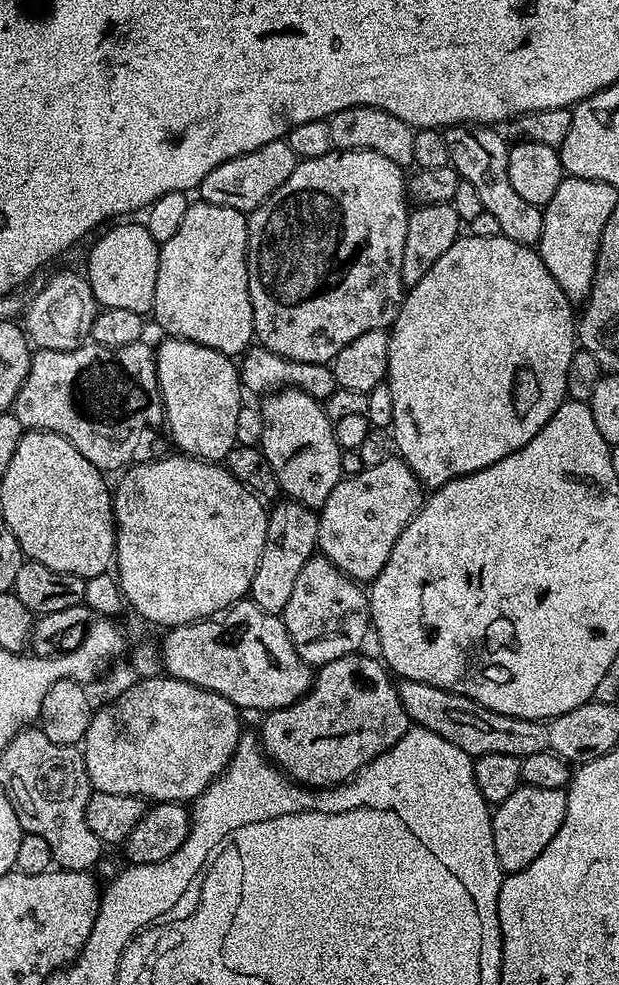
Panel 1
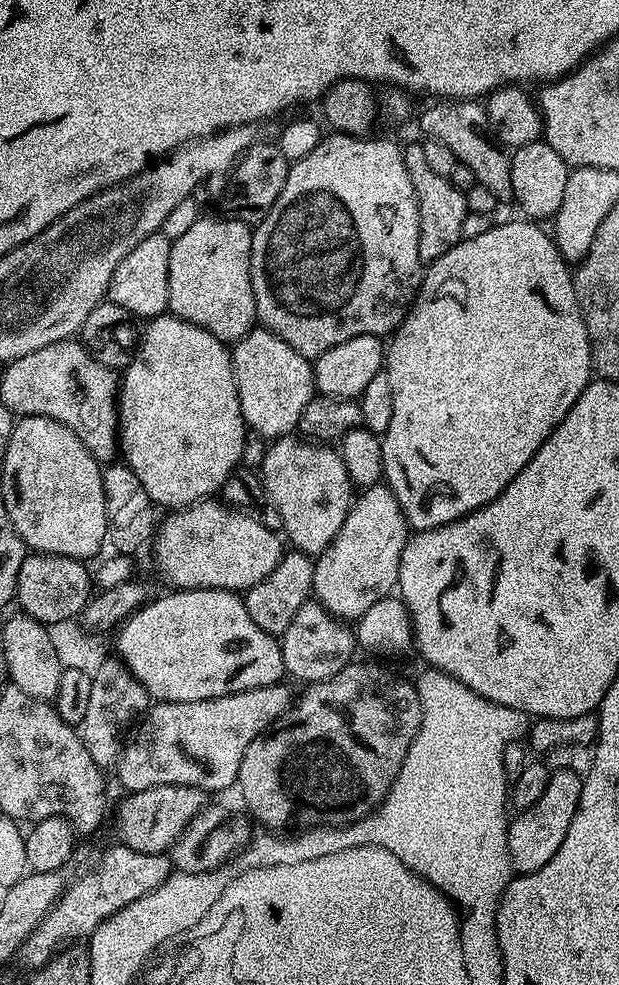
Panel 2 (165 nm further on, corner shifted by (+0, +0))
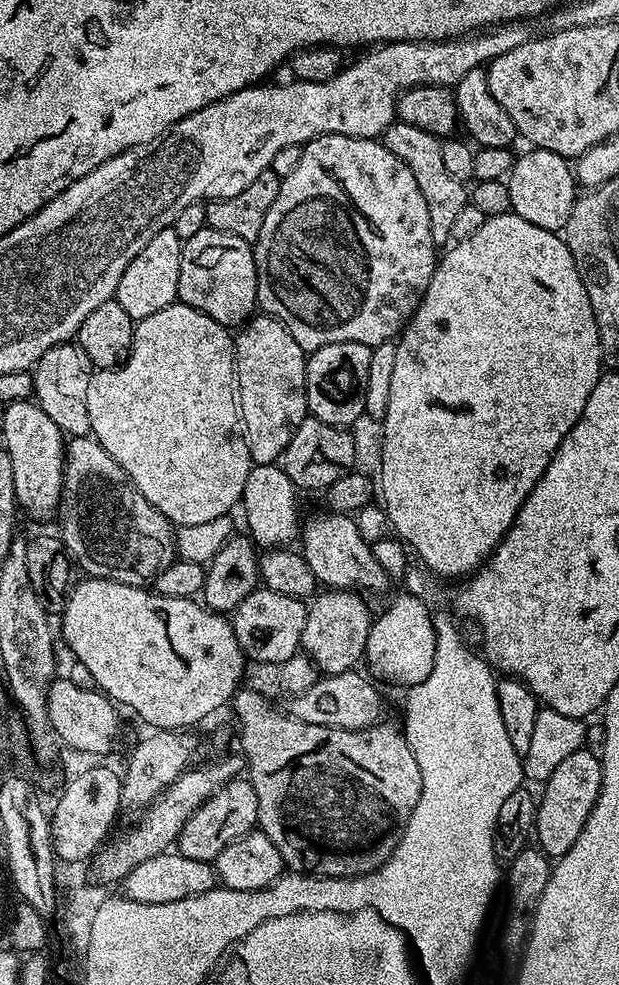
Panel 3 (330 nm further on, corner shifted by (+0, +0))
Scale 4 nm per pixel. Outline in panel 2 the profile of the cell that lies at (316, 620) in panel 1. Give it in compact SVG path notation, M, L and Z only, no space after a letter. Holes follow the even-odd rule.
M310 598L290 618L290 626L279 637L282 650L282 662L289 677L301 680L301 685L316 684L320 680L338 674L338 670L353 663L355 652L358 652L356 633L345 621L331 616L321 604Z

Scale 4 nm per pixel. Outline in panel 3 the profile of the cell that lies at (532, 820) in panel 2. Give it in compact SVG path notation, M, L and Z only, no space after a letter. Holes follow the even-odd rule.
M583 746L567 755L548 780L543 781L544 793L539 793L536 805L534 840L540 851L549 858L562 857L566 850L570 850L570 846L574 846L578 834L582 834L582 826L586 826L586 818L590 818L590 810L594 810L594 802L598 802L602 766L599 755L587 750Z

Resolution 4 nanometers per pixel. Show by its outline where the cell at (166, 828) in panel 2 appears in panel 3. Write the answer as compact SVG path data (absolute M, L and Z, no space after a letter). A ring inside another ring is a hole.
M246 778L226 782L205 804L198 806L188 818L177 836L174 848L186 858L215 861L216 856L238 838L253 831L258 824L258 800L254 788Z

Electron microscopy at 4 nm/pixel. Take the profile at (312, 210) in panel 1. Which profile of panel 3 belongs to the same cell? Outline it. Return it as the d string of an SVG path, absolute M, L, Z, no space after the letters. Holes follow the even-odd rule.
M320 136L309 140L300 149L297 168L282 177L278 198L274 198L274 206L266 210L266 218L262 222L262 230L254 241L256 253L256 277L258 290L256 303L259 311L265 316L272 316L302 346L306 354L319 350L322 346L330 346L334 342L358 342L375 346L395 341L404 331L405 324L412 319L426 294L426 286L430 286L430 278L438 263L438 246L430 234L430 210L426 210L426 198L422 198L422 190L418 190L418 181L410 174L410 166L402 162L379 139L350 138L349 136Z

